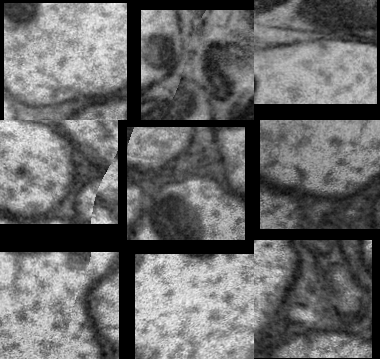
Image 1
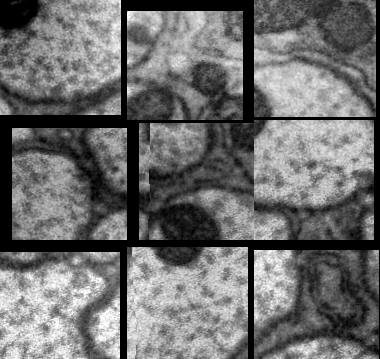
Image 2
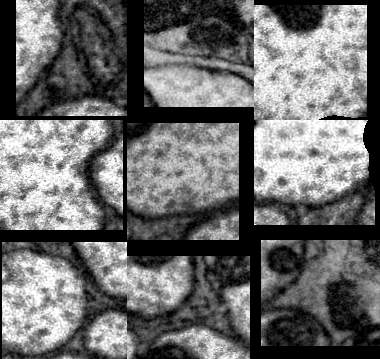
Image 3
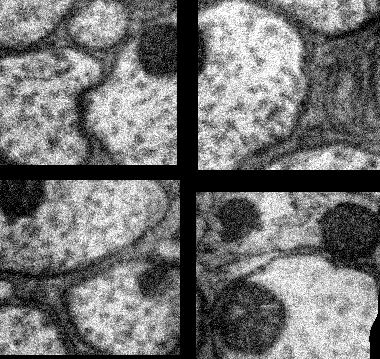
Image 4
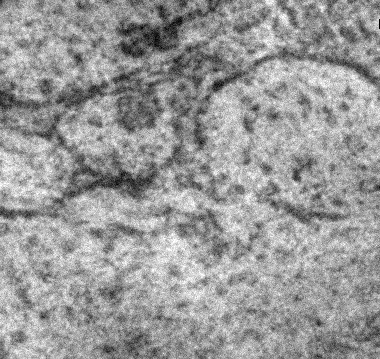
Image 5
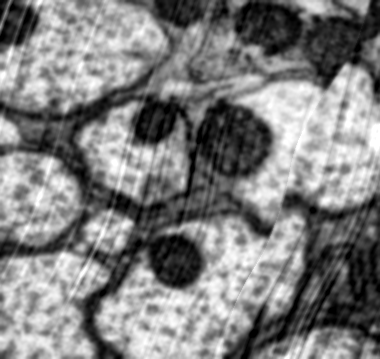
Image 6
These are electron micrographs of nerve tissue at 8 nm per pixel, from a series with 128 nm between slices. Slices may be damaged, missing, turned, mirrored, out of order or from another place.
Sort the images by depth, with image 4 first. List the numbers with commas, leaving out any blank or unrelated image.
4, 6, 2, 3, 1, 5

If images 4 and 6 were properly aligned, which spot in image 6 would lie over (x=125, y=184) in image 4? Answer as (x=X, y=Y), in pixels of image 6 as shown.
(x=130, y=33)

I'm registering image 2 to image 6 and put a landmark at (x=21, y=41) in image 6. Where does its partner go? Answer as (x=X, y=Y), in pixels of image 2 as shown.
(x=25, y=31)

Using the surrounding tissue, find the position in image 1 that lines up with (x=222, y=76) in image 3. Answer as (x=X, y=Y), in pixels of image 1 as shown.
(x=345, y=57)

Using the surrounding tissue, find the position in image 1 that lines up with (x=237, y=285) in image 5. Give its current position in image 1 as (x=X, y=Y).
(x=230, y=281)

